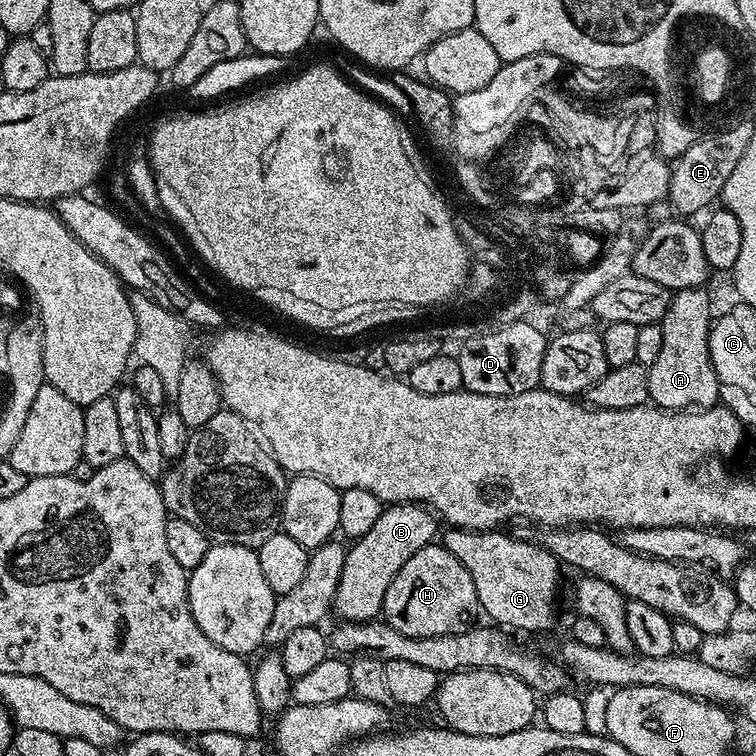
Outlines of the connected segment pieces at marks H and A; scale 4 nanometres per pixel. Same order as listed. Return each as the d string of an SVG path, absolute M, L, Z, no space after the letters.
M433 542L418 550L418 554L414 554L414 558L410 558L410 562L406 562L406 566L398 570L398 574L394 574L386 590L382 616L391 628L410 638L434 638L442 634L468 631L473 627L475 620L472 619L478 616L479 607L478 594L474 590L474 578L470 578L470 570L466 570L466 566L462 566L462 562L458 562L458 558L454 558L454 554L450 554L450 550L446 550L443 543Z
M707 287L681 288L673 295L672 304L668 307L659 326L662 330L662 351L658 359L648 368L648 391L651 403L658 408L667 408L669 412L685 410L703 410L713 407L720 400L720 380L715 373L714 363L710 358L710 332L714 321L712 300L708 297Z

